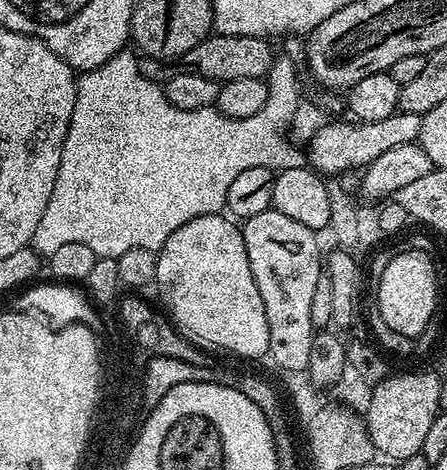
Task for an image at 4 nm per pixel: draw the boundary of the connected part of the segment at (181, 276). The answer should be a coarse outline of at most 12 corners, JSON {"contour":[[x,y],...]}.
{"contour":[[235,220],[182,223],[155,284],[189,338],[267,354],[266,307]]}

